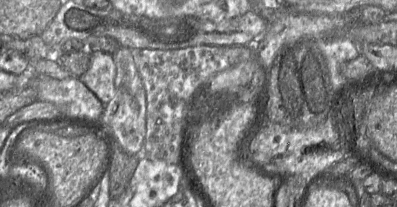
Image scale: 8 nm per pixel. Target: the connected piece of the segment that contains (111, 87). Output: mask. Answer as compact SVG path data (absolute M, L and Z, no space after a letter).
M92 52L90 65L79 79L105 105L115 95L116 66L111 54Z

